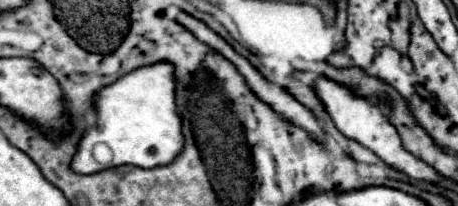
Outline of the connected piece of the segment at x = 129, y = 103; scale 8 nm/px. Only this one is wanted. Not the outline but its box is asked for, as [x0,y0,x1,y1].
[71,63,185,175]

